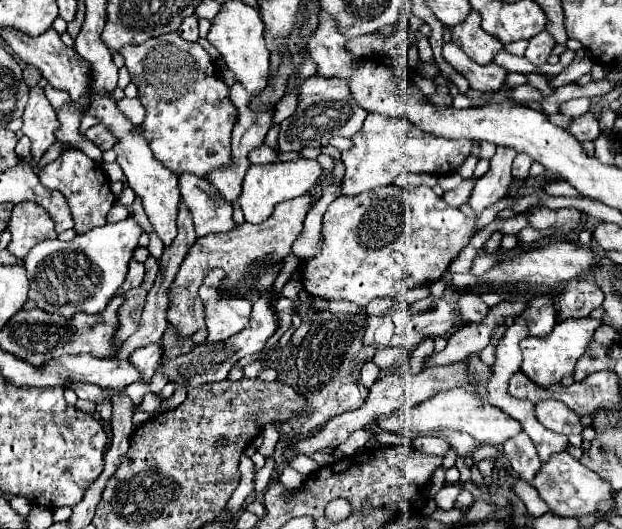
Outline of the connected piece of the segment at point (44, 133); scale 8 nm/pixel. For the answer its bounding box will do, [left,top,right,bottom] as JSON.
[24,88,58,160]

